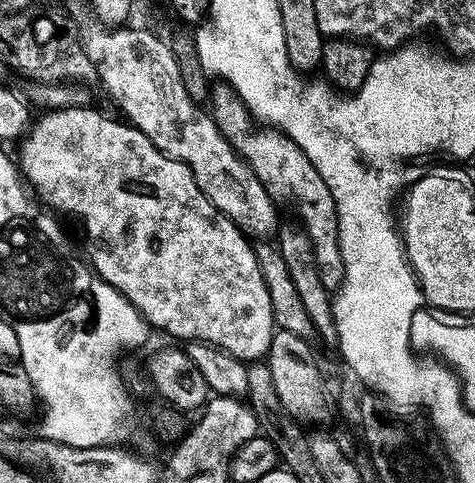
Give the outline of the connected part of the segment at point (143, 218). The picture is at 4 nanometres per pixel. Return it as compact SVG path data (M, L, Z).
M81 105L50 109L45 114L46 116L39 123L37 120L25 132L24 138L21 140L23 143L20 171L25 182L32 188L33 194L47 208L59 207L62 211L75 211L82 218L87 233L110 254L107 259L102 259L96 263L96 274L105 283L116 288L145 317L151 328L158 330L159 327L160 330L167 331L174 338L171 340L208 343L211 347L219 347L220 350L227 351L228 354L235 355L236 358L243 361L261 360L265 356L266 350L270 348L270 342L276 328L272 317L272 301L268 297L268 289L264 285L260 265L254 256L254 247L251 240L242 234L242 230L225 213L218 211L216 205L212 205L212 201L208 201L208 197L204 197L204 193L196 185L188 165L184 165L175 159L169 159L163 151L159 151L152 145L150 138L139 127L133 126L121 118L118 118L119 120L109 119L108 116L101 115L100 112L93 111L90 107L81 107Z

